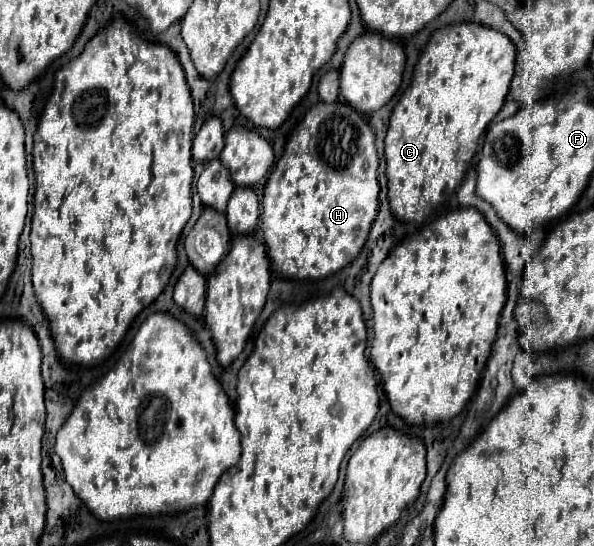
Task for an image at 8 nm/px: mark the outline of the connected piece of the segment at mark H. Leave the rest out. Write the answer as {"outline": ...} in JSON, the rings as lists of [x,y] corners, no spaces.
{"outline":[[[345,101],[315,103],[291,133],[281,159],[275,163],[261,203],[261,231],[275,271],[287,279],[323,279],[347,267],[359,255],[379,209],[375,131],[365,115]]]}

